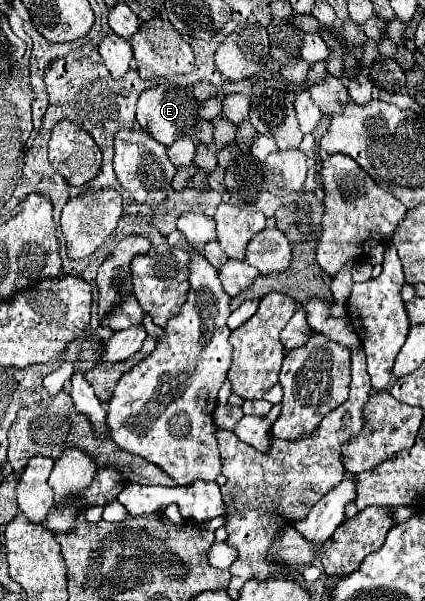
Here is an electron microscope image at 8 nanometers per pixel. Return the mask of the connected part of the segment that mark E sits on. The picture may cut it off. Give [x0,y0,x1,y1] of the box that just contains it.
[137,74,201,146]

